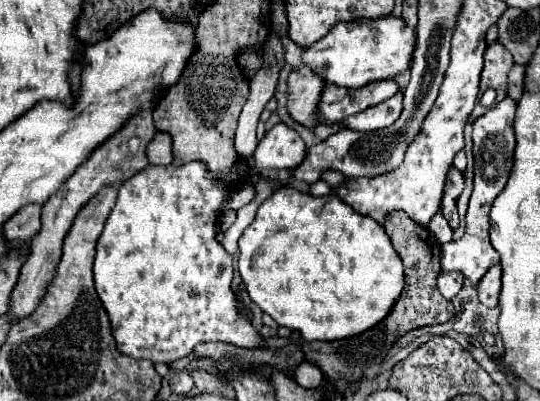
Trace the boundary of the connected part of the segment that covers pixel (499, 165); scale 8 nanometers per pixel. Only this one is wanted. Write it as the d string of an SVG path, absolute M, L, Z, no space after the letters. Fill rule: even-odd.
M505 98L493 108L489 108L483 116L473 122L473 154L475 154L475 186L469 200L467 210L467 226L465 234L457 242L443 244L441 254L441 270L457 270L473 284L479 284L483 274L493 266L499 264L499 254L493 250L489 242L489 210L493 200L503 192L507 184L507 176L513 166L513 148L515 148L515 134L513 134L513 118L515 118L515 100Z

